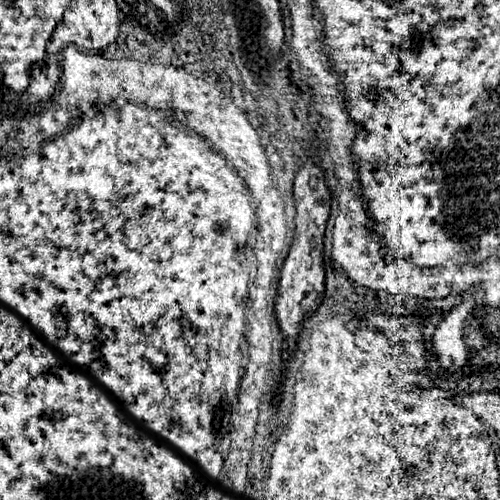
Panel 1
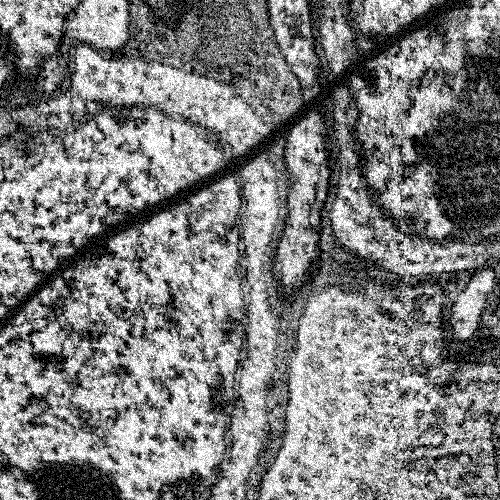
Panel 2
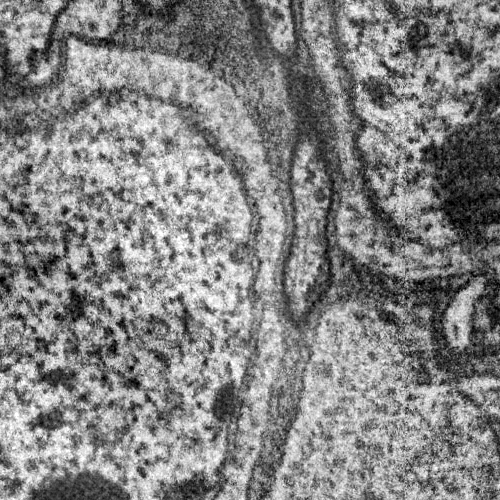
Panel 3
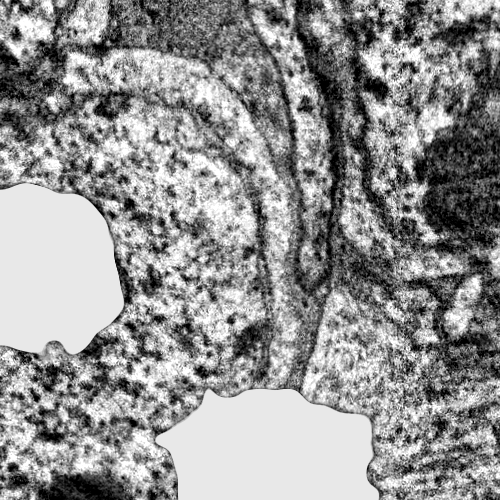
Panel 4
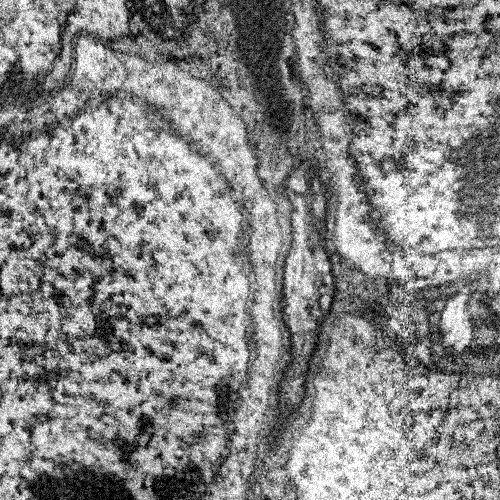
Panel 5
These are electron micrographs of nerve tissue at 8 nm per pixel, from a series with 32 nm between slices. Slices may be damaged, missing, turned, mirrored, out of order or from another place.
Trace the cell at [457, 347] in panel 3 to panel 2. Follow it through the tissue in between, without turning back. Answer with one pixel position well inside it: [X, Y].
[465, 321]

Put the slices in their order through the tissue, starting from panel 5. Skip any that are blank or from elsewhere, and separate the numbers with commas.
5, 1, 3, 2, 4

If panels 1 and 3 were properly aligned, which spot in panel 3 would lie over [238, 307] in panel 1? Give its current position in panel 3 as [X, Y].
[242, 303]

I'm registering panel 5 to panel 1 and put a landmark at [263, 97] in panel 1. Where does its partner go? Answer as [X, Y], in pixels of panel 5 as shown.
[260, 91]

